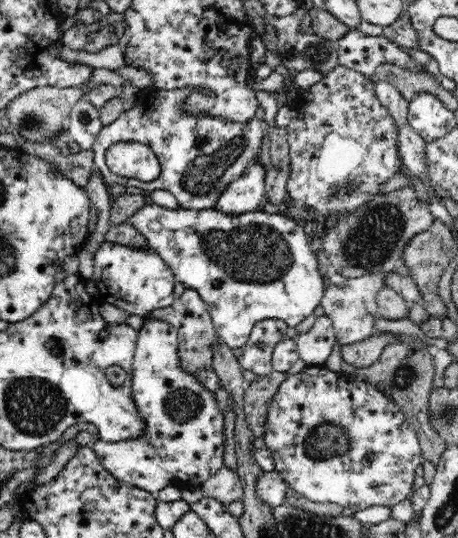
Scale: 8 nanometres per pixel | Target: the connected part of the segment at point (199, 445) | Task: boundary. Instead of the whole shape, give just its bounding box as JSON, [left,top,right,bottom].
[90,318,224,496]

